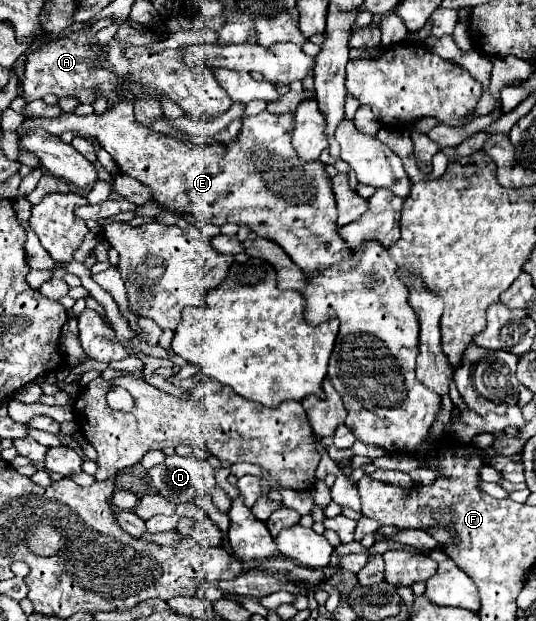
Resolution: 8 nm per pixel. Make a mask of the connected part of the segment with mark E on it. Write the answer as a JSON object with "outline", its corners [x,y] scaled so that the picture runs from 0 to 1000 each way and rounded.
{"outline":[[[222,166],[192,185],[151,188],[121,182],[106,192],[73,188],[47,195],[35,217],[58,205],[76,205],[99,217],[132,211],[147,221],[185,221],[222,275],[278,301],[285,320],[308,337],[334,346],[360,346],[405,366],[420,359],[461,362],[483,382],[532,398],[532,407],[569,440],[603,436],[647,417],[651,398],[644,398],[644,388],[629,378],[629,333],[618,285],[610,285],[599,259],[562,262],[547,243],[547,179],[524,185],[491,179],[457,188],[450,214],[424,233],[353,233],[278,211],[252,195],[244,166]]]}

